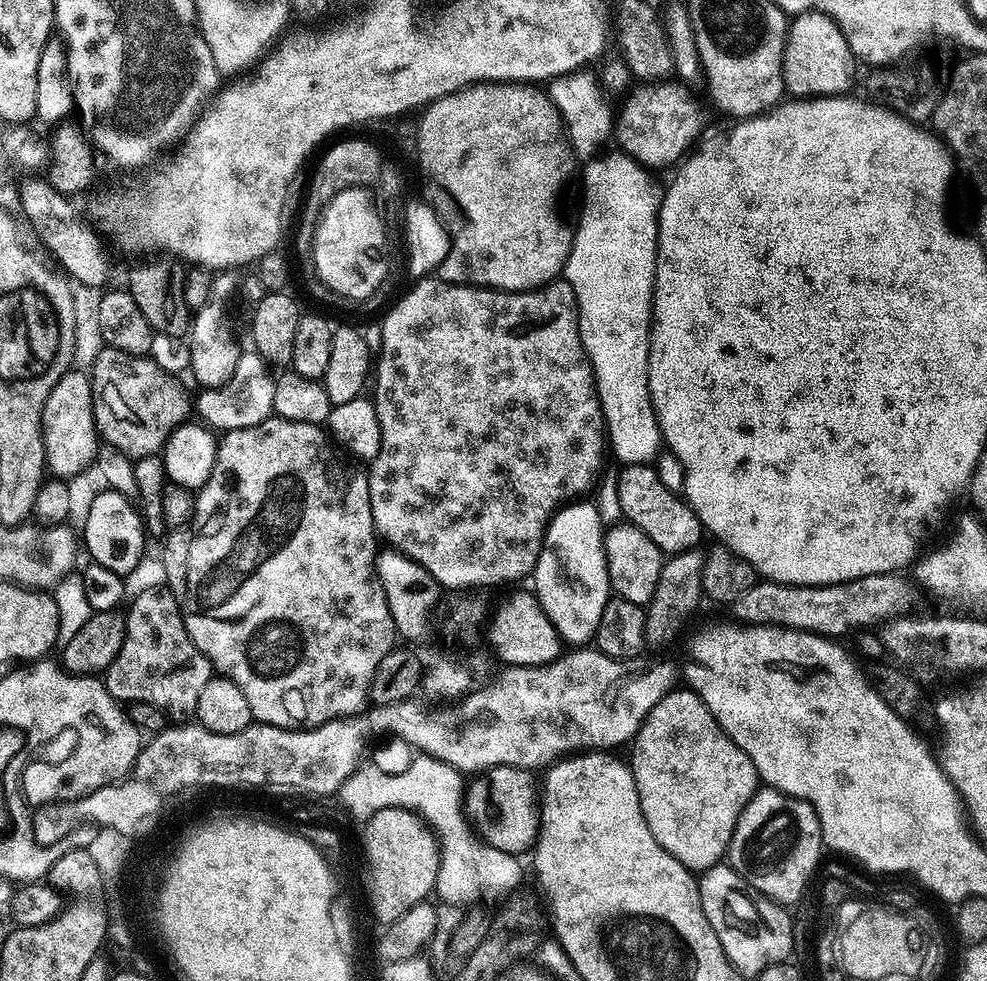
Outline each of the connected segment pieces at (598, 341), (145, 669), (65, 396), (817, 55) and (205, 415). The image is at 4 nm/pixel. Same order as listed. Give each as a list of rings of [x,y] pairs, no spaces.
[[[623,150],[615,151],[597,154],[583,165],[584,201],[580,204],[580,221],[574,224],[572,249],[562,276],[574,290],[578,330],[588,361],[592,363],[611,455],[613,452],[621,465],[652,464],[662,452],[660,423],[652,404],[649,376],[652,291],[656,288],[656,236],[662,192],[659,187],[656,189],[645,165]]]
[[[167,586],[144,588],[127,605],[122,650],[102,679],[117,702],[146,702],[161,708],[172,722],[188,722],[196,715],[198,694],[214,675],[212,663],[194,646],[178,602]]]
[[[69,370],[62,377],[58,386],[50,390],[50,398],[46,398],[42,426],[44,427],[44,458],[55,477],[79,477],[84,468],[93,464],[98,449],[98,431],[92,409],[92,382],[89,376]]]
[[[826,13],[793,15],[784,47],[784,86],[793,97],[842,96],[849,91],[858,61],[839,26]]]
[[[246,350],[241,353],[241,356],[238,360],[238,364],[235,366],[234,372],[231,374],[231,377],[224,383],[219,385],[217,388],[204,388],[201,389],[200,396],[195,398],[194,400],[194,410],[196,413],[196,410],[199,414],[197,416],[207,427],[210,427],[218,432],[225,432],[225,431],[232,431],[234,429],[244,429],[246,426],[254,426],[254,425],[260,425],[261,422],[264,420],[269,419],[273,415],[273,402],[274,402],[274,386],[276,385],[275,377],[273,376],[273,373],[271,373],[271,369],[269,368],[269,365],[265,363],[263,359],[254,350]]]

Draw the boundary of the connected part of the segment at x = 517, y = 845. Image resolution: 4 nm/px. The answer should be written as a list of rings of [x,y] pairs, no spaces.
[[[494,766],[487,769],[488,781],[481,786],[480,792],[484,795],[484,804],[476,808],[476,820],[480,823],[479,835],[485,844],[497,848],[503,852],[509,852],[511,856],[519,857],[520,852],[527,853],[535,843],[538,831],[538,808],[536,805],[536,789],[532,786],[533,773],[526,768],[515,768],[514,766]]]

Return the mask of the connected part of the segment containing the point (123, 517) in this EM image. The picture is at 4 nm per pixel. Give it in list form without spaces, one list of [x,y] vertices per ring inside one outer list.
[[[100,490],[88,504],[88,513],[84,516],[84,532],[82,528],[82,544],[88,547],[91,563],[106,566],[106,570],[114,570],[114,574],[125,578],[140,564],[144,556],[144,540],[146,533],[144,522],[140,518],[137,505],[122,493],[113,490]]]

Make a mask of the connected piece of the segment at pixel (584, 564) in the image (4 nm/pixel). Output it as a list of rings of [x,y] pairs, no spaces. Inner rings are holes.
[[[580,498],[557,508],[552,513],[547,528],[544,529],[544,545],[540,548],[540,556],[536,559],[534,569],[534,577],[536,576],[534,595],[546,618],[550,618],[561,639],[570,646],[587,645],[595,637],[598,622],[602,622],[602,610],[606,610],[606,602],[610,599],[608,563],[604,553],[605,531],[606,523],[604,524],[599,510],[588,501],[588,498]]]

